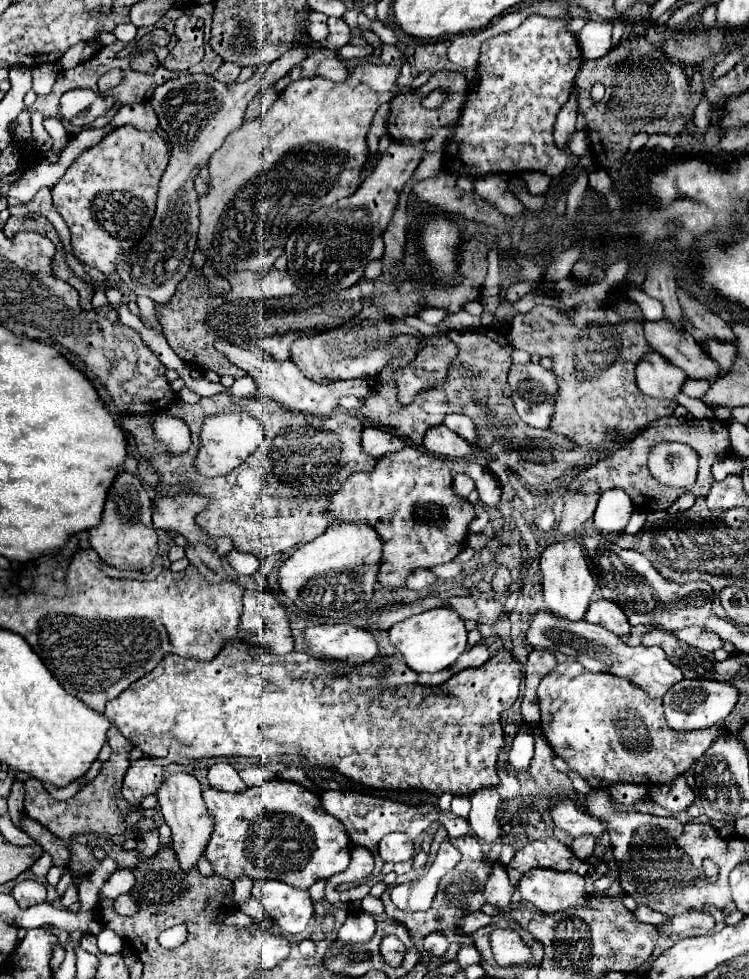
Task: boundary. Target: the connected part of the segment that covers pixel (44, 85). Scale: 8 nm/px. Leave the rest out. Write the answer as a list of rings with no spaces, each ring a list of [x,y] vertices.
[[[55,63],[42,64],[36,66],[32,70],[32,89],[41,96],[41,94],[49,94],[55,83],[58,66]]]

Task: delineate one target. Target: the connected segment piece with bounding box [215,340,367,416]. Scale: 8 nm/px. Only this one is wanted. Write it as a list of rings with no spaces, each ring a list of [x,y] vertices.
[[[217,340],[215,348],[219,352],[223,352],[223,356],[227,356],[235,366],[243,368],[255,380],[260,396],[267,396],[267,398],[271,398],[271,400],[279,402],[281,406],[285,406],[289,410],[295,410],[295,412],[307,412],[307,414],[315,414],[315,416],[327,416],[327,414],[333,412],[333,408],[337,404],[335,400],[341,394],[359,394],[359,386],[357,384],[367,384],[365,380],[347,380],[347,382],[331,382],[331,384],[311,382],[311,380],[307,380],[299,372],[299,368],[291,360],[277,362],[275,358],[271,358],[269,354],[265,354],[257,346],[245,350],[245,348],[233,346],[233,344],[225,342],[225,340]]]

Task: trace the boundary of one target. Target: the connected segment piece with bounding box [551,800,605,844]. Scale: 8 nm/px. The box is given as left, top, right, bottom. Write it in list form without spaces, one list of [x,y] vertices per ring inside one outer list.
[[[557,800],[551,806],[551,818],[553,818],[555,826],[569,832],[573,838],[593,836],[593,838],[597,838],[595,842],[601,844],[601,836],[605,832],[603,824],[597,818],[593,818],[585,812],[579,812],[571,800]]]

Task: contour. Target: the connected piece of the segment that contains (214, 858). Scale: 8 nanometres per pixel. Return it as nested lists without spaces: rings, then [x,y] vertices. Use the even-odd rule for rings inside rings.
[[[277,778],[237,794],[207,788],[203,800],[213,816],[213,834],[205,856],[213,870],[231,882],[247,874],[253,880],[273,878],[297,888],[309,888],[313,882],[327,880],[349,866],[349,834],[345,826],[323,812],[315,792],[299,784]],[[209,794],[215,794],[213,802],[209,802]],[[255,818],[263,818],[263,822],[255,822]]]

